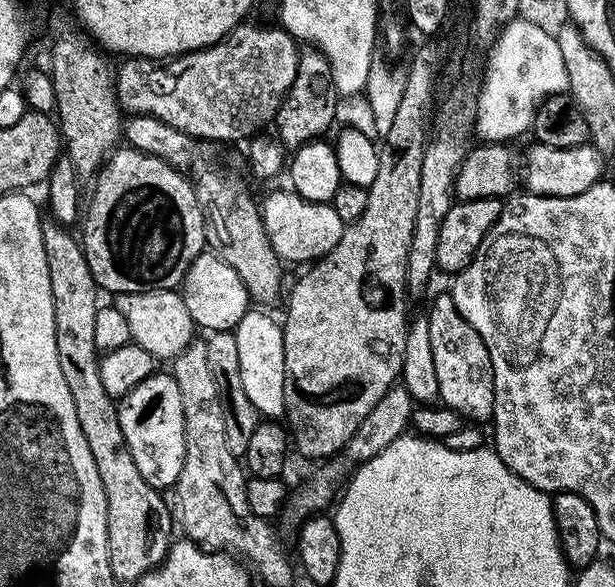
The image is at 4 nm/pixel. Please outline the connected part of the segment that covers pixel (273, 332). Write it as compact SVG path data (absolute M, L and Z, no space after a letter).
M268 317L265 321L247 319L232 331L239 351L240 379L248 399L266 419L285 416L284 407L284 343L281 324Z

